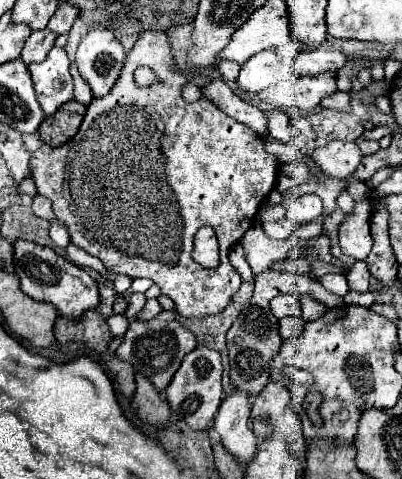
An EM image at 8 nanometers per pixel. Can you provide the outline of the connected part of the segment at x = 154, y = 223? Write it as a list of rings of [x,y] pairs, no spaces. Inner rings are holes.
[[[143,32],[133,50],[127,54],[115,88],[111,88],[107,96],[95,98],[87,106],[85,120],[79,132],[69,142],[57,148],[43,144],[39,150],[33,152],[31,174],[39,194],[53,202],[53,212],[57,220],[67,226],[73,244],[101,258],[103,264],[115,274],[153,280],[161,288],[161,292],[175,302],[175,312],[179,316],[205,318],[223,312],[243,282],[239,272],[229,262],[229,252],[253,226],[255,214],[267,200],[269,192],[275,188],[277,160],[267,154],[261,138],[249,126],[227,116],[209,100],[201,98],[193,104],[187,104],[181,98],[181,88],[189,80],[193,80],[199,88],[209,82],[207,76],[177,70],[177,66],[173,64],[171,44],[166,32]],[[139,66],[149,66],[157,82],[145,88],[137,86],[133,72]],[[77,182],[81,186],[81,194],[71,192],[71,184]],[[91,184],[99,186],[97,192],[93,192]],[[89,212],[93,214],[91,222],[87,216]],[[203,224],[215,230],[221,246],[221,262],[213,270],[201,268],[191,258],[193,236]]]

